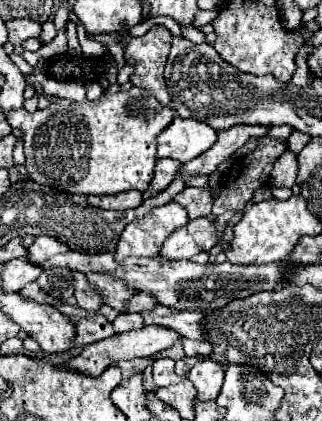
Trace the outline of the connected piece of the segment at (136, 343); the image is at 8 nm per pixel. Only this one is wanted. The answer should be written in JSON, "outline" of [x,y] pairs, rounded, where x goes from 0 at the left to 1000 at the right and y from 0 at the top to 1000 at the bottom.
{"outline":[[[444,774],[432,784],[407,784],[407,789],[382,789],[382,793],[357,793],[332,808],[307,808],[295,817],[276,817],[258,827],[258,836],[245,846],[233,846],[227,855],[214,855],[202,869],[208,874],[233,874],[239,884],[258,884],[270,893],[307,893],[326,874],[339,874],[345,865],[370,860],[370,855],[413,855],[413,850],[475,850],[488,836],[531,827],[550,808],[562,808],[562,793],[512,779],[512,774]]]}

